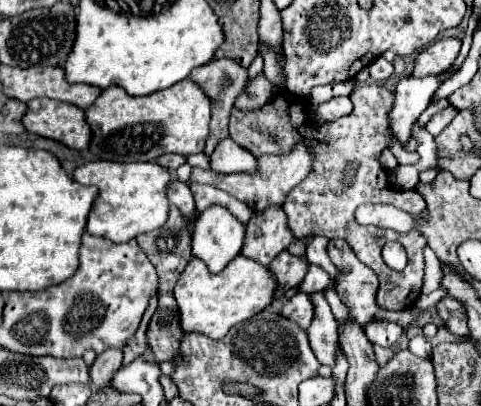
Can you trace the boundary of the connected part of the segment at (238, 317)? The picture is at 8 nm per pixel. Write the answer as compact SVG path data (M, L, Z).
M242 255L232 259L224 271L216 275L206 271L206 265L200 259L192 259L174 287L182 333L200 333L210 339L222 339L230 327L266 309L272 303L274 291L276 287L274 279L270 279L270 271Z

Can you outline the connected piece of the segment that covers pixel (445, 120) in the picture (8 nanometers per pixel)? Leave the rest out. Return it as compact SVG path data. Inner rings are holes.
M450 105L450 107L446 107L442 113L438 113L438 115L434 115L428 123L426 123L426 131L428 133L432 133L432 135L440 135L442 133L442 129L456 117L456 109Z

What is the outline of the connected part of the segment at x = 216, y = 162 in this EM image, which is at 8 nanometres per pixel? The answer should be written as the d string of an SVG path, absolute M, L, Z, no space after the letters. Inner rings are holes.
M230 137L222 139L214 153L210 155L210 169L216 173L246 173L254 171L254 155L248 151L242 151L238 143L234 143Z

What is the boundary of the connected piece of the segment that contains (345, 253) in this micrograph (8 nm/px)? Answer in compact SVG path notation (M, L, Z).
M334 239L328 243L328 255L332 259L332 263L340 269L340 275L334 279L334 289L338 293L338 297L342 299L342 303L346 303L350 315L354 321L358 321L360 325L366 325L370 321L376 321L376 319L384 319L384 321L394 321L398 325L408 325L412 323L418 315L420 315L420 309L406 309L406 311L398 311L398 313L388 313L388 311L382 311L376 303L374 303L374 295L378 291L378 279L374 275L374 271L370 271L368 267L364 267L354 255L352 251L346 247L346 243L342 243L342 239Z

